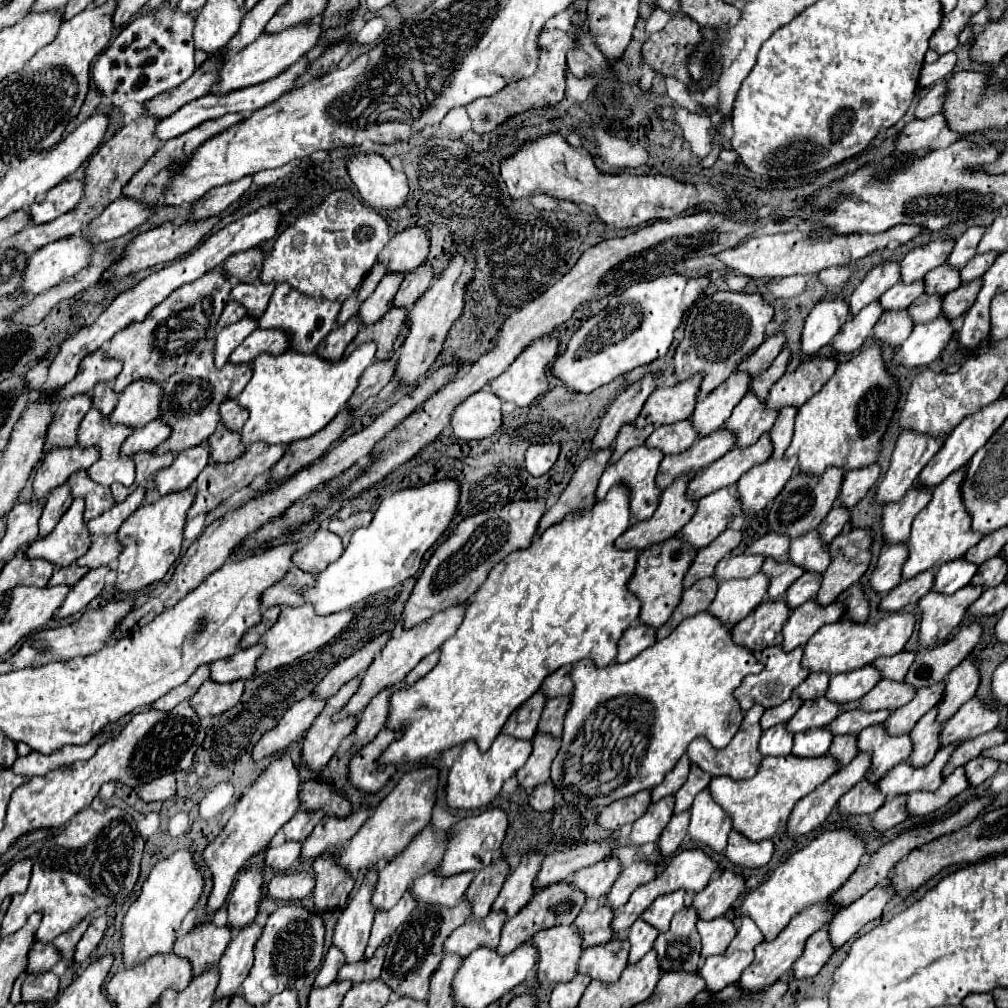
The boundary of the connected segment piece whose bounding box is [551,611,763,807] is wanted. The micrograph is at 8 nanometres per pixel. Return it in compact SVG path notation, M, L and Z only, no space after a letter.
M709 611L683 619L669 637L647 647L627 663L611 663L599 669L591 659L579 661L571 673L575 689L565 717L563 743L551 765L551 781L559 791L571 789L575 795L587 797L587 803L599 807L643 789L653 789L675 767L695 737L707 737L715 749L729 745L743 721L733 693L745 675L761 669L763 663L757 661L751 649L731 641L731 625L721 623Z

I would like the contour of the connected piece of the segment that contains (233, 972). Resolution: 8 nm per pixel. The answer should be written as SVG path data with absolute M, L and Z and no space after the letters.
M253 921L251 925L245 925L235 937L229 941L221 961L219 961L219 985L215 991L215 997L235 997L241 993L241 983L249 975L253 967L253 947L257 939L261 937L261 927Z

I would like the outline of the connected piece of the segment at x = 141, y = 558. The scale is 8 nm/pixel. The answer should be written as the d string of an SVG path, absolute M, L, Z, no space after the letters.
M185 489L179 493L163 495L153 503L145 503L131 517L127 517L127 521L117 531L117 541L123 545L123 553L119 555L119 567L117 567L117 589L135 593L163 579L163 575L179 557L185 517L193 501L195 493L191 489Z

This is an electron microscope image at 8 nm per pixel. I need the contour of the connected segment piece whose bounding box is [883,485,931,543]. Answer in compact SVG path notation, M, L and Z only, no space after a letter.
M913 485L911 493L895 505L883 505L883 533L887 543L903 543L911 533L913 517L931 501L931 491Z

